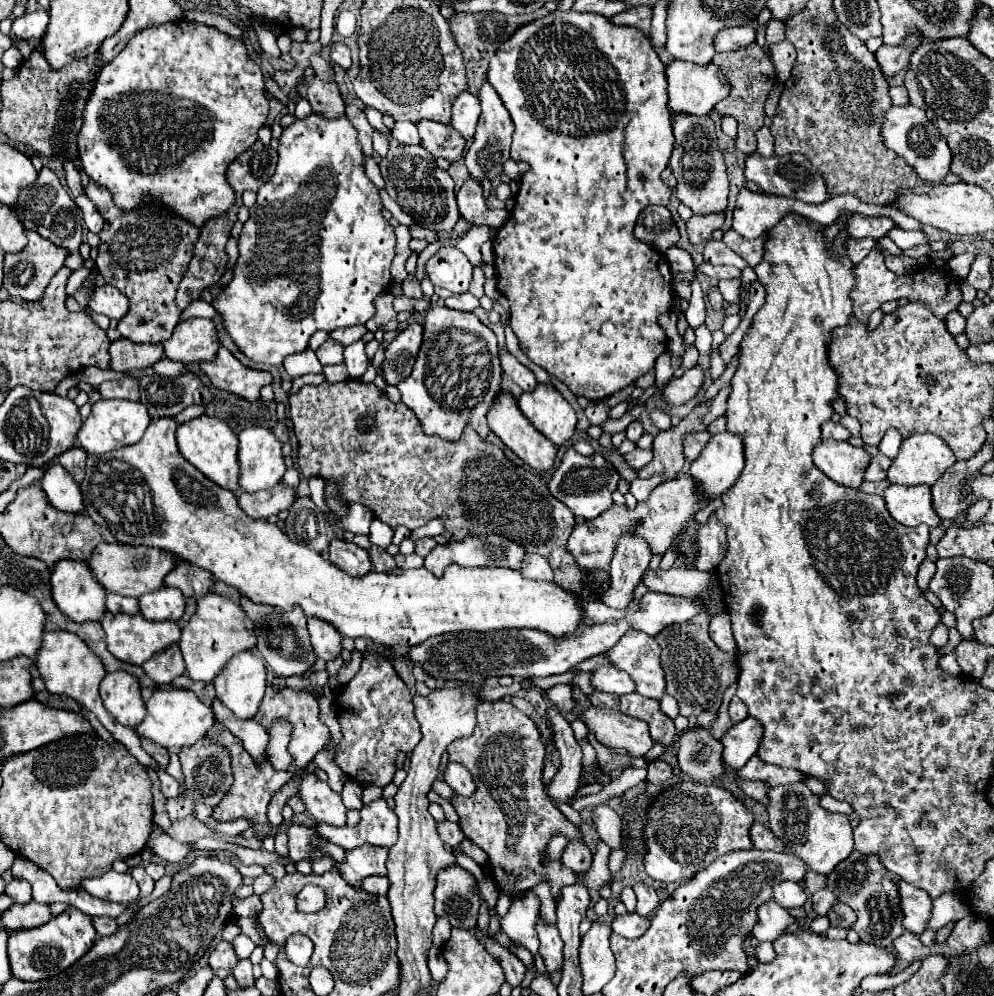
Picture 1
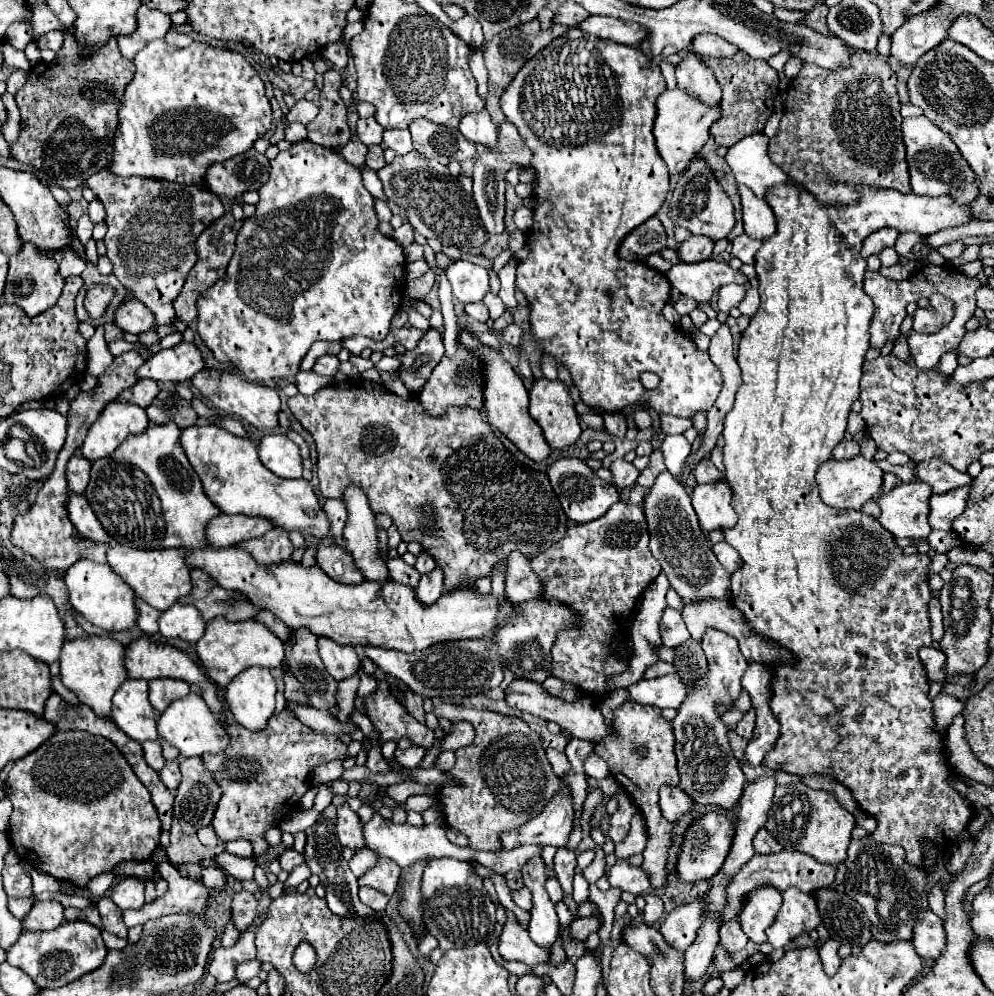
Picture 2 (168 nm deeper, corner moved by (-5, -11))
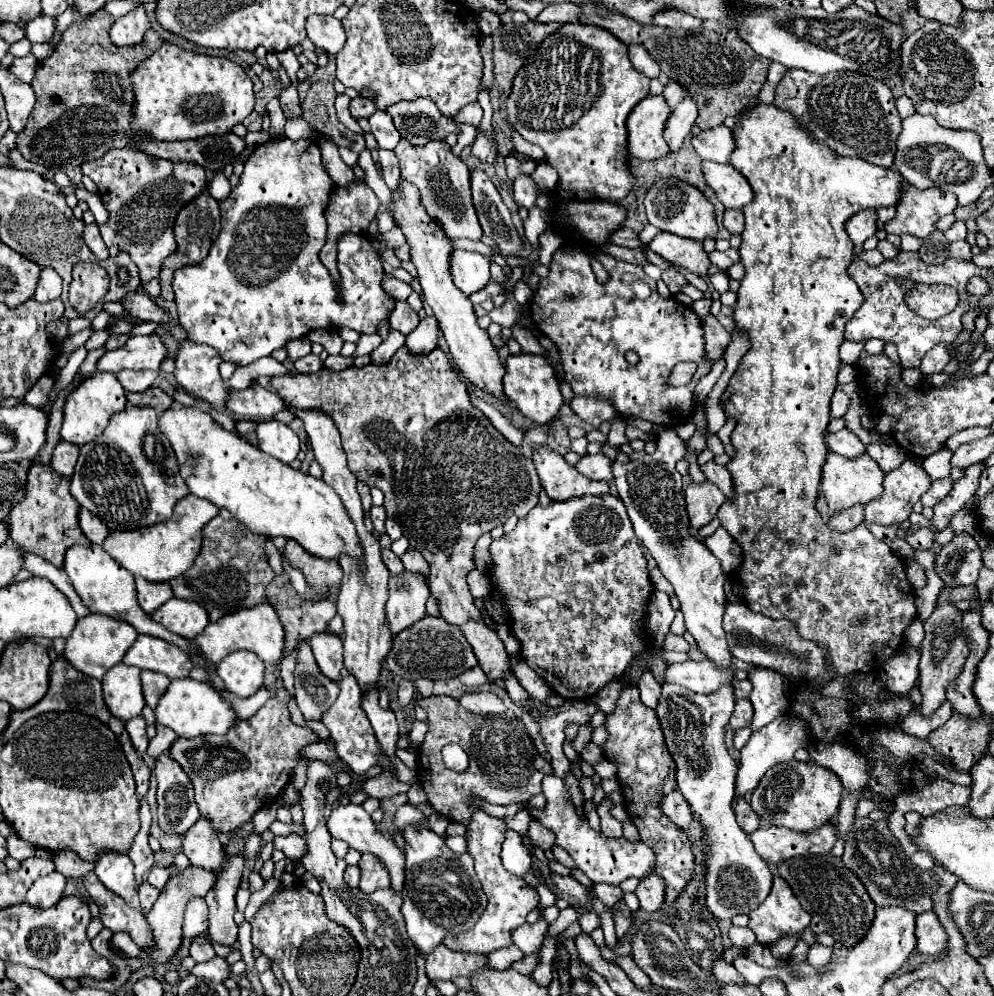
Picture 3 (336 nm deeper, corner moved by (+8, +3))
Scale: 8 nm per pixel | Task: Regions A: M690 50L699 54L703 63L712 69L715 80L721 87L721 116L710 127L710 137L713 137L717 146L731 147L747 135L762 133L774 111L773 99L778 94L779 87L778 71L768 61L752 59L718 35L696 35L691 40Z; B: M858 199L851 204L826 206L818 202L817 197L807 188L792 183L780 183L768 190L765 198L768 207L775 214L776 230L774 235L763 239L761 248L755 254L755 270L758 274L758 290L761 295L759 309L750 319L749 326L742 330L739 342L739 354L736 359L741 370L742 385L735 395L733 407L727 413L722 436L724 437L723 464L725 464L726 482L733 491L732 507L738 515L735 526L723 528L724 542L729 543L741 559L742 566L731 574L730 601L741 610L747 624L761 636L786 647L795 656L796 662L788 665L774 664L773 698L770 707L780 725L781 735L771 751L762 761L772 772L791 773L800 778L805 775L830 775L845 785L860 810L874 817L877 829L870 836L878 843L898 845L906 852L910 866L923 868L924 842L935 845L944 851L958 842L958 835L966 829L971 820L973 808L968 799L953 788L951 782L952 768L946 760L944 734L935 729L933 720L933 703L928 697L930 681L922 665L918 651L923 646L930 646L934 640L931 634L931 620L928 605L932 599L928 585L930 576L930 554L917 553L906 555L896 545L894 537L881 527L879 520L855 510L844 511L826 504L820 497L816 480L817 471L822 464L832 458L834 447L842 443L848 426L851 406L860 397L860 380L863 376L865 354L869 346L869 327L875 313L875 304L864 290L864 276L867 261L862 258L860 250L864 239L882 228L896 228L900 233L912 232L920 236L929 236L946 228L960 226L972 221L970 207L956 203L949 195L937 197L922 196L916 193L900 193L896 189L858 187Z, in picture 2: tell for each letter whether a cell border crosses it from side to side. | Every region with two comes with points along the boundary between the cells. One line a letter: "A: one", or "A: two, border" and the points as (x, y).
A: two, border (738, 50), (726, 56), (700, 56)
B: one

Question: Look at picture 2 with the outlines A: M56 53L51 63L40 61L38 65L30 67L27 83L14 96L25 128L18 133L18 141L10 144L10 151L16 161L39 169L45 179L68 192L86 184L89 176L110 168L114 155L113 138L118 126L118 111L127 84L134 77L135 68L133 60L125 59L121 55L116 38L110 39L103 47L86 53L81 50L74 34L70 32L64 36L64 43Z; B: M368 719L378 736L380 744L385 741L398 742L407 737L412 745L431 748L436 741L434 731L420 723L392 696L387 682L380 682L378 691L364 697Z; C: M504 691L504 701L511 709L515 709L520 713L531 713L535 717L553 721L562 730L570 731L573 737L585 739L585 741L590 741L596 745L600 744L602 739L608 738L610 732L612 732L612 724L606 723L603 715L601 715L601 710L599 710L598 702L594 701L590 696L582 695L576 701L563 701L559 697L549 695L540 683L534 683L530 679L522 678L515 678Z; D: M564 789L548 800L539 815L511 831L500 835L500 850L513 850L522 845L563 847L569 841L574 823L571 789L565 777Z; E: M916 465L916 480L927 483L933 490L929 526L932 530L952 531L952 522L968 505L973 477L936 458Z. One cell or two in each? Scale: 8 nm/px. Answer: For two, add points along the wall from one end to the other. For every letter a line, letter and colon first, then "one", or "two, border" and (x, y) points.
A: one
B: one
C: one
D: one
E: two, border (970, 485), (965, 484), (947, 492), (933, 494)

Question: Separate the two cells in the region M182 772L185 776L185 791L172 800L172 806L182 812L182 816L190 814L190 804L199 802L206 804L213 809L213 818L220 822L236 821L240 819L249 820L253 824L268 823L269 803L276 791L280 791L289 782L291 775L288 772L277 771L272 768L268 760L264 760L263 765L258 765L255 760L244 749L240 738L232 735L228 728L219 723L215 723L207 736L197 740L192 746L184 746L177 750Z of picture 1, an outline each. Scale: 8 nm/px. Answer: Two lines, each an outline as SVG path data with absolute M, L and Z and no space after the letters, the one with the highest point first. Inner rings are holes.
M217 722L209 729L207 738L228 748L230 755L232 755L233 784L220 804L213 808L213 818L220 822L246 819L253 824L267 824L270 800L276 791L280 791L289 782L291 775L288 772L273 769L268 760L264 760L261 766L255 763L248 751L244 749L242 740L232 735L228 728Z
M207 736L197 740L192 746L184 746L177 750L182 772L185 776L185 791L172 800L172 806L182 812L182 816L190 814L190 804L199 802L212 809L220 804L220 801L233 784L232 755L228 748L214 743Z

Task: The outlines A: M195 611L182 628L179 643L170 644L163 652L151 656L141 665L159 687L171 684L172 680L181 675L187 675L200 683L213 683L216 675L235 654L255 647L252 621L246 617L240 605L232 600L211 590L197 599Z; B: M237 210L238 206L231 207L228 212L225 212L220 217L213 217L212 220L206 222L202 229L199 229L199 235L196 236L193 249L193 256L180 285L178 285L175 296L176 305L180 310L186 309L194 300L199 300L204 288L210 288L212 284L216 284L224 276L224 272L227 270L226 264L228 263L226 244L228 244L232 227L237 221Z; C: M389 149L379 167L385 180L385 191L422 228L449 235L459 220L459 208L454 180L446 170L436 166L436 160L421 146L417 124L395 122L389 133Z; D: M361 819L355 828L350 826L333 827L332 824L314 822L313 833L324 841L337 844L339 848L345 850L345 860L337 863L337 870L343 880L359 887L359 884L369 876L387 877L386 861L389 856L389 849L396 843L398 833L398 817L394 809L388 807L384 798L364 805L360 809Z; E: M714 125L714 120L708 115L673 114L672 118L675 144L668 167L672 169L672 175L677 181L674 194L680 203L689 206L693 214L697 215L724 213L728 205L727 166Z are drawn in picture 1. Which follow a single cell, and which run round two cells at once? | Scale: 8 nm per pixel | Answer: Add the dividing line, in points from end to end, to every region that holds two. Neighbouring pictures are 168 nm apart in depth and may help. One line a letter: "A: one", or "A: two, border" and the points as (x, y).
A: two, border (179, 643), (178, 647), (184, 663), (185, 674)
B: one
C: two, border (390, 133), (402, 143), (420, 145)
D: two, border (388, 849), (384, 846), (364, 843), (345, 851)
E: one

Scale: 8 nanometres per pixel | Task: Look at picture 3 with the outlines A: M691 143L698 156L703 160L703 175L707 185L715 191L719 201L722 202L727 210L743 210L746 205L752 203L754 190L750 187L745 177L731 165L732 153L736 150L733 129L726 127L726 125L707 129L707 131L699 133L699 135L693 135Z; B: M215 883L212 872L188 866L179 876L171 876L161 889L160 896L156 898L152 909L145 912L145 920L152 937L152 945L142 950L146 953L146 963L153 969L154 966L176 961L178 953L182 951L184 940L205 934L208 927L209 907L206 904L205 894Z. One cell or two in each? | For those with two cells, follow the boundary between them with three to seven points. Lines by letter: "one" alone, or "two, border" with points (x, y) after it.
A: two, border (703, 161), (712, 160), (721, 164), (730, 164)
B: two, border (203, 895), (193, 895), (185, 904), (182, 920), (183, 940)

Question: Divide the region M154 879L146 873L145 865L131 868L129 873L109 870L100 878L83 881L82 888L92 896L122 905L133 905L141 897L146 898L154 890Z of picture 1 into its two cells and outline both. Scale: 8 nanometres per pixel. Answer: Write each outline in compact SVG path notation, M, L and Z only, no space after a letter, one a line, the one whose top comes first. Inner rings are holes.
M139 865L135 868L131 868L129 870L129 873L132 877L134 877L134 880L136 880L139 890L140 890L140 896L142 898L146 898L146 896L150 896L152 894L152 890L154 890L154 879L151 878L148 873L146 873L145 865Z
M109 870L100 878L84 880L81 885L92 896L116 904L132 906L141 898L138 884L130 873Z

